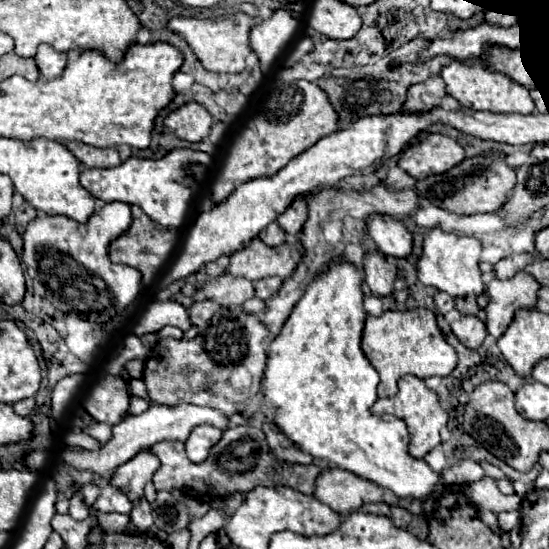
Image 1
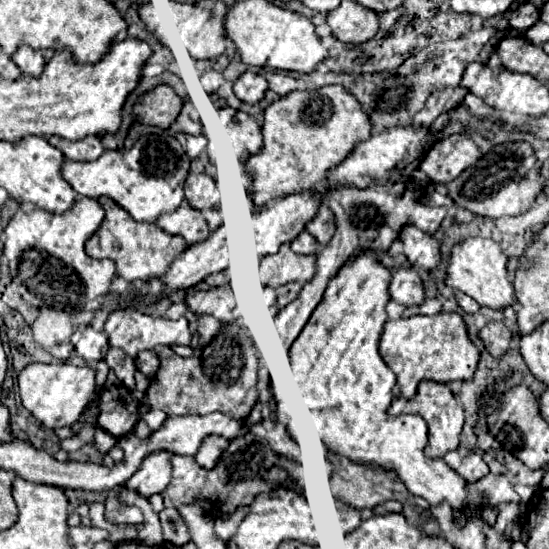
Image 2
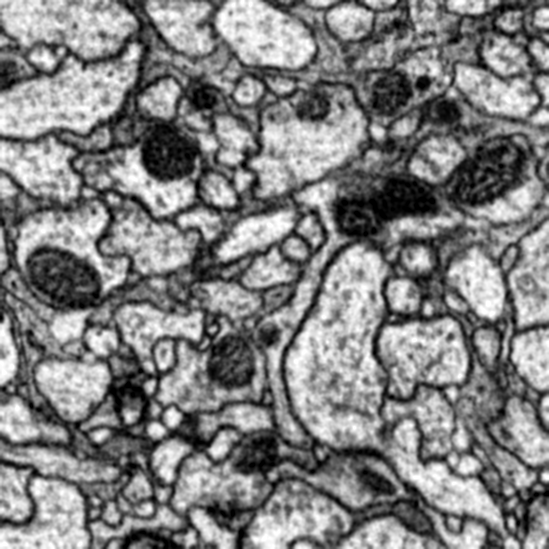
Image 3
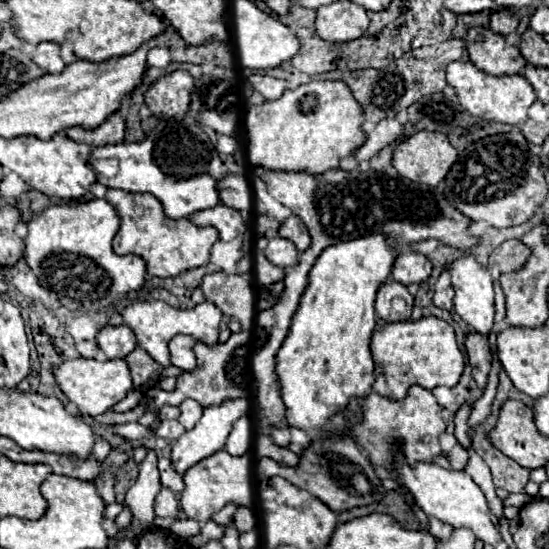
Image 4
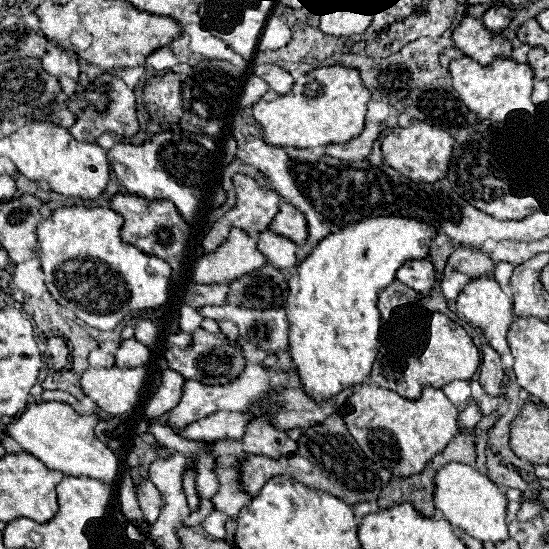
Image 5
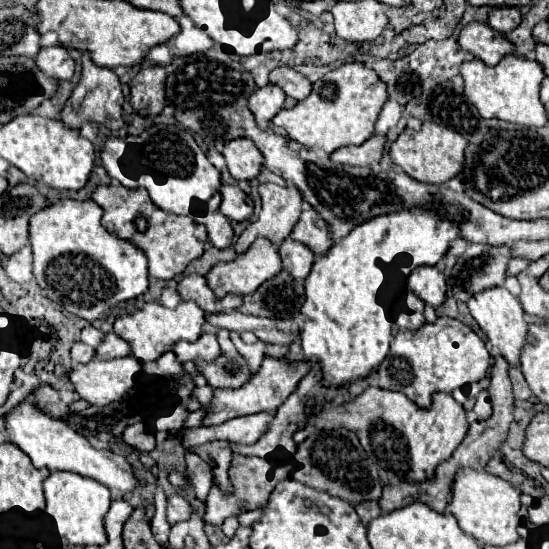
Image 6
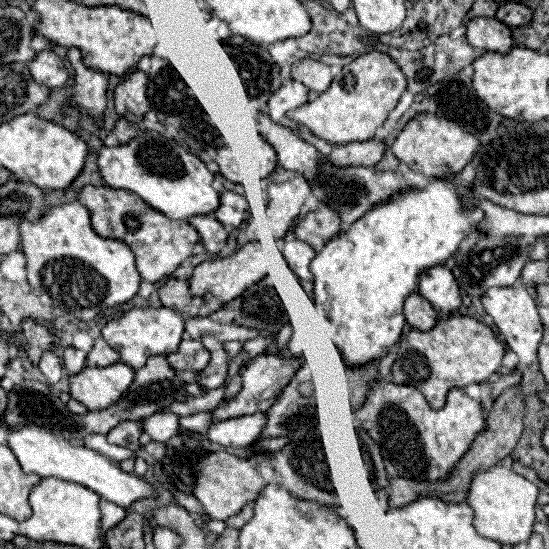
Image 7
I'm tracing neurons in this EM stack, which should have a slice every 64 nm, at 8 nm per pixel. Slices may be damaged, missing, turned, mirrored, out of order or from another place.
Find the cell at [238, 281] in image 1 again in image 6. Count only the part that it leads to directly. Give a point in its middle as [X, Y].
[194, 289]

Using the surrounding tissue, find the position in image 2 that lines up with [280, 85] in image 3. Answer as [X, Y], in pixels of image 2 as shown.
[283, 84]

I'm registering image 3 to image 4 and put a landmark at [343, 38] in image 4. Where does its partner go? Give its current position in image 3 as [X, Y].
[353, 37]

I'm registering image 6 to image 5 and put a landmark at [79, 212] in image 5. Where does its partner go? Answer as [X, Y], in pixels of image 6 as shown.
[66, 207]

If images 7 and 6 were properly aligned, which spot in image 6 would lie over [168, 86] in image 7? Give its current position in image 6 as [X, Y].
[186, 79]

